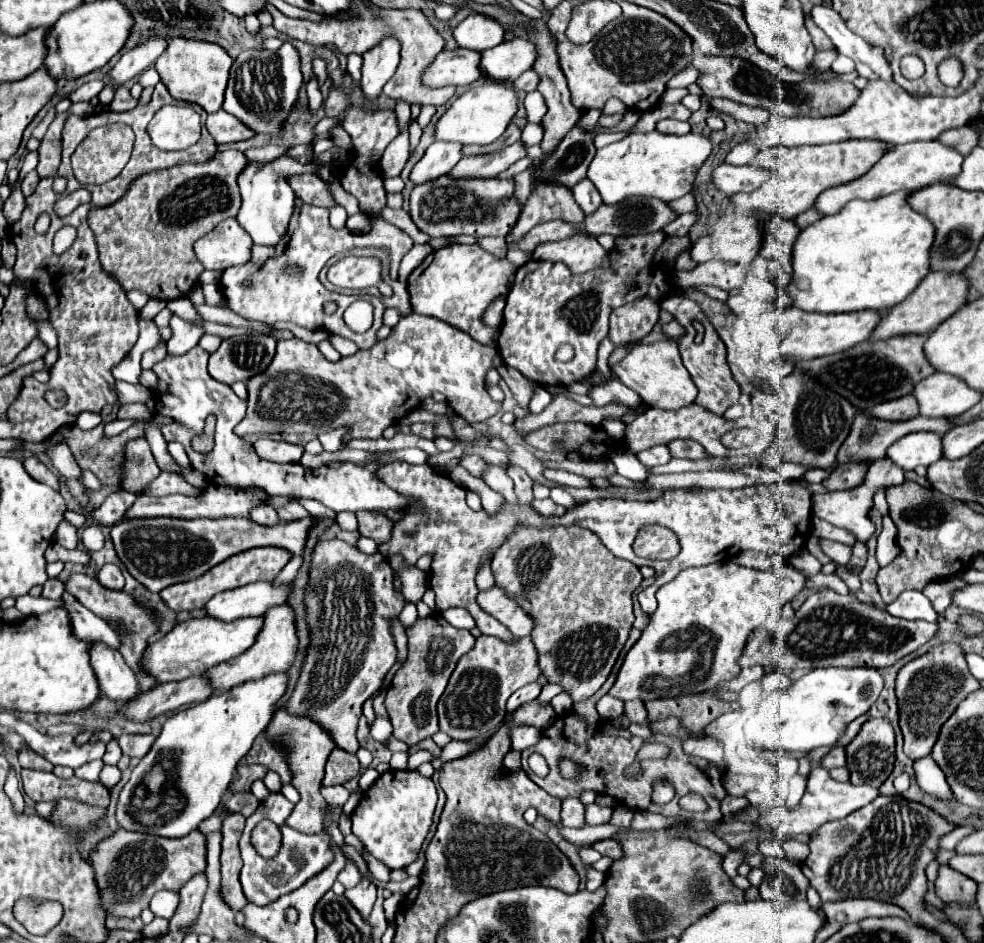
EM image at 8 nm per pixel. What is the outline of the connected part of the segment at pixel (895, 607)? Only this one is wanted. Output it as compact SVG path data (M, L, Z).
M906 590L902 592L892 604L888 604L888 614L896 618L906 618L906 620L928 620L936 622L938 614L934 612L930 600L916 590Z

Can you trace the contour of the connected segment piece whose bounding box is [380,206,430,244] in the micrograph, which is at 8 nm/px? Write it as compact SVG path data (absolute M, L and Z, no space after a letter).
M386 206L386 208L382 208L380 216L382 216L386 222L390 222L390 224L398 226L400 230L404 230L416 244L426 244L426 242L430 240L430 236L426 236L424 232L420 232L420 230L416 228L416 224L412 222L410 214L404 212L404 210L392 210L392 208Z

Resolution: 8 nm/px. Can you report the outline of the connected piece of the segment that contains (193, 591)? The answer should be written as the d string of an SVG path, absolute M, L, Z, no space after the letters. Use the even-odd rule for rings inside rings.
M272 546L250 548L246 552L240 552L240 554L230 556L222 564L216 564L214 568L210 568L210 572L202 574L198 580L190 580L190 582L182 582L182 584L172 584L170 588L164 588L160 592L160 598L164 598L166 606L170 610L174 610L174 612L200 610L206 604L206 600L210 600L216 592L232 590L232 588L246 586L246 584L252 584L252 582L258 582L258 580L262 580L262 582L272 580L284 568L284 564L288 560L290 560L290 552L288 550L282 550L282 548L272 548Z

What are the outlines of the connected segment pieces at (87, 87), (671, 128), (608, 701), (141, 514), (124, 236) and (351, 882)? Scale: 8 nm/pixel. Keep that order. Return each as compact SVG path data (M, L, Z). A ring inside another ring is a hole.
M94 80L83 84L76 91L69 95L69 99L72 103L81 101L90 101L93 97L97 96L105 87L101 80Z
M660 120L656 124L656 130L662 134L686 134L686 132L690 132L690 124L678 122L678 120Z
M604 696L597 702L596 710L602 720L613 721L624 714L624 702L612 696Z
M210 484L200 498L190 498L190 496L182 496L182 494L152 498L152 496L140 494L136 498L136 502L126 510L124 518L128 518L128 520L132 520L132 518L160 518L160 516L168 516L168 518L224 518L224 516L248 518L248 512L252 508L256 508L264 498L266 498L266 494L256 488L244 490L244 488L224 488L224 486L216 486L216 484Z
M218 150L216 156L206 162L178 164L174 168L162 168L158 172L142 174L138 176L138 180L130 182L130 188L120 200L106 208L90 210L88 224L96 238L102 268L110 272L126 288L126 292L130 292L132 288L140 288L148 296L162 300L186 296L190 288L198 282L200 272L204 270L204 266L194 256L192 244L194 240L210 232L214 224L238 214L240 192L236 178L246 162L248 160L240 150Z
M346 858L346 868L342 870L342 874L338 874L338 882L342 882L346 888L352 888L360 882L360 872L358 872L358 866L354 864L354 860Z

